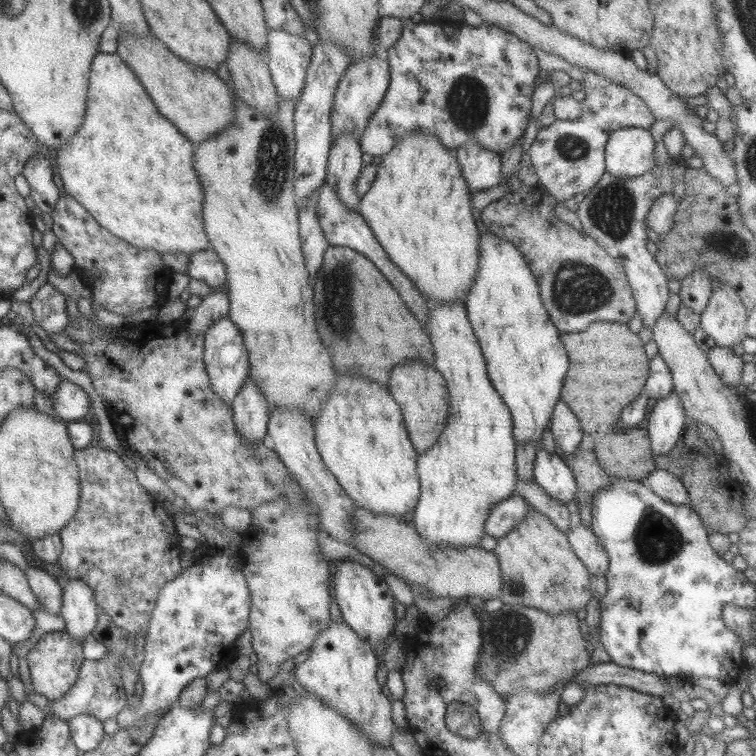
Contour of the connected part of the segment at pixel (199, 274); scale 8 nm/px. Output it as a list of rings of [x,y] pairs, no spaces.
[[[211,246],[189,254],[189,264],[185,273],[190,279],[203,280],[209,288],[219,288],[226,284],[224,264]]]

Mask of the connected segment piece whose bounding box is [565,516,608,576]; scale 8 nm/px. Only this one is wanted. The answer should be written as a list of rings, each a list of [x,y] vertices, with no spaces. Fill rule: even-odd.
[[[571,517],[571,527],[565,533],[575,557],[579,559],[590,575],[606,576],[608,557],[600,541],[590,527],[580,524],[579,517]]]

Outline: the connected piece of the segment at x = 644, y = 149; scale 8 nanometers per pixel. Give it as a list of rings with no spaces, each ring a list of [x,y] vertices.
[[[621,128],[608,135],[604,146],[605,171],[616,179],[633,179],[654,164],[654,141],[648,129]]]

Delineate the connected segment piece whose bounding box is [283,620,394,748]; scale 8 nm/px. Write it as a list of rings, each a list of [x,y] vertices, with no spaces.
[[[339,620],[330,621],[325,629],[319,631],[310,651],[311,653],[303,662],[283,676],[294,678],[305,691],[311,691],[325,705],[329,705],[339,715],[343,715],[353,725],[357,725],[361,733],[369,737],[371,743],[391,748],[394,725],[391,722],[391,706],[375,679],[378,658],[375,657],[375,651],[371,645],[359,639],[351,627],[343,620]]]

